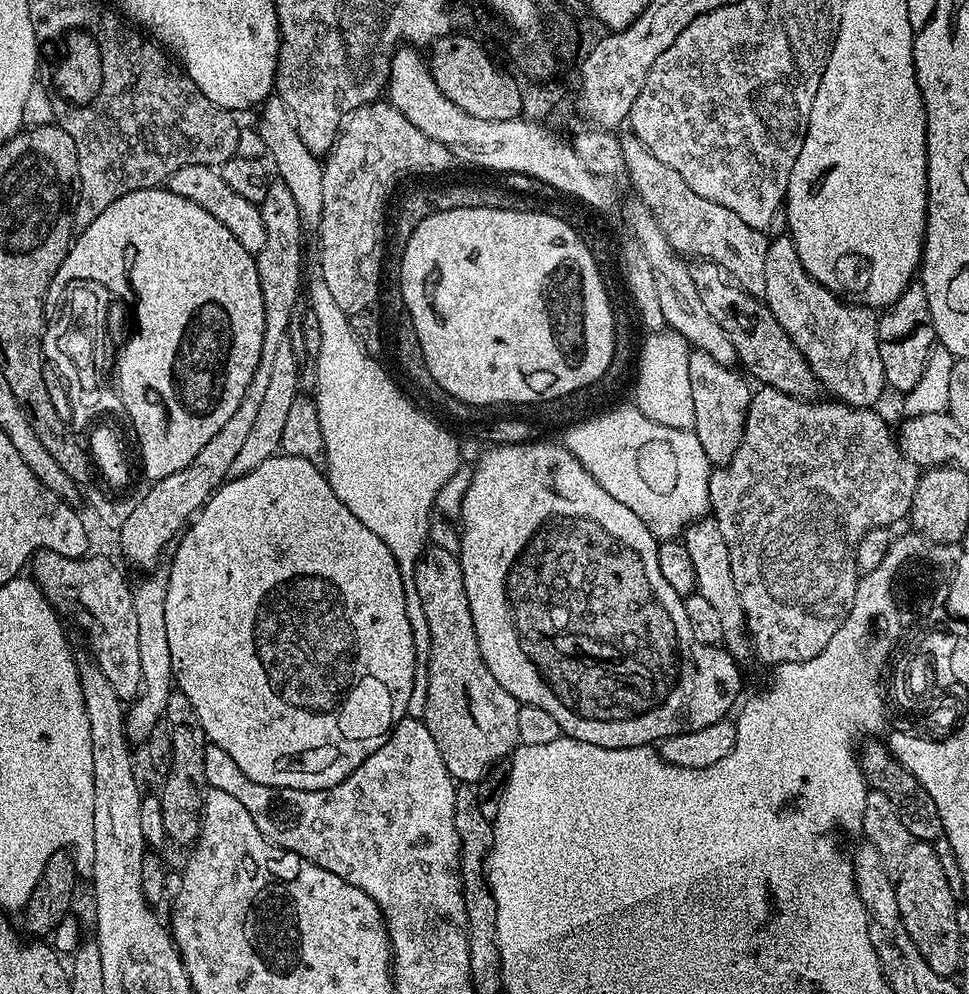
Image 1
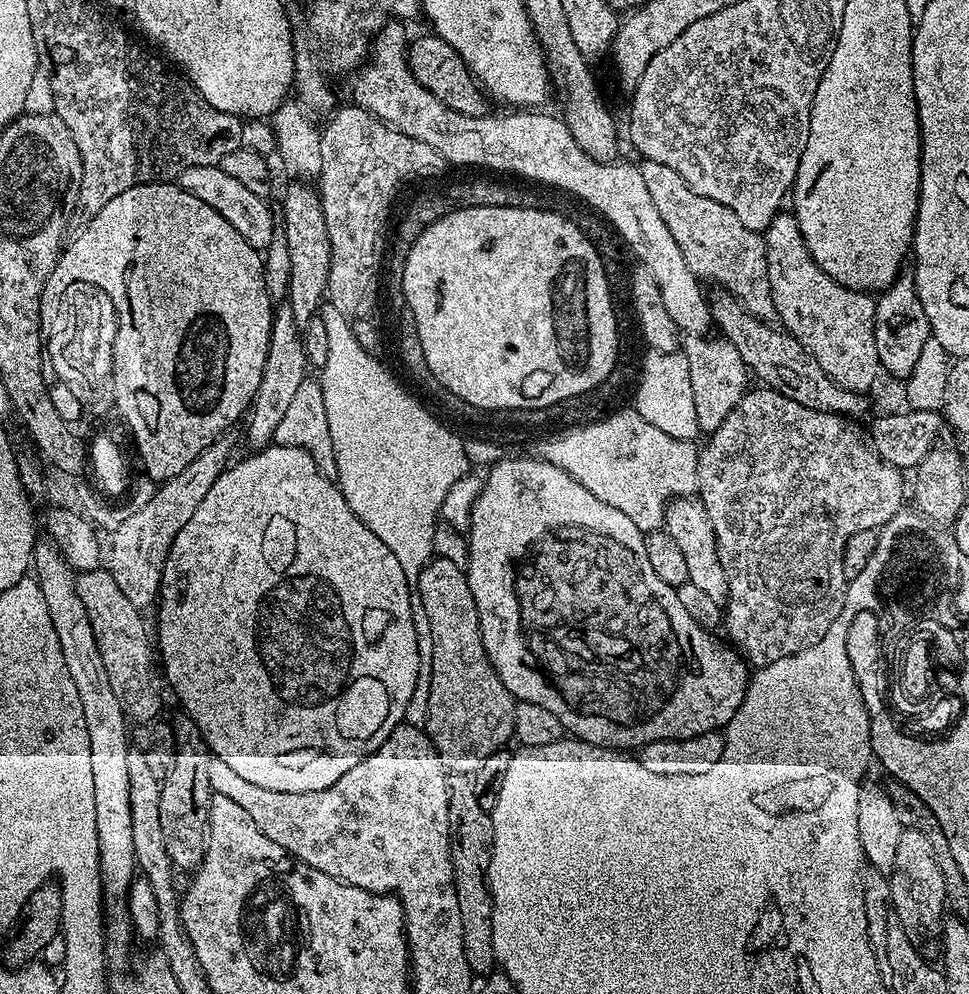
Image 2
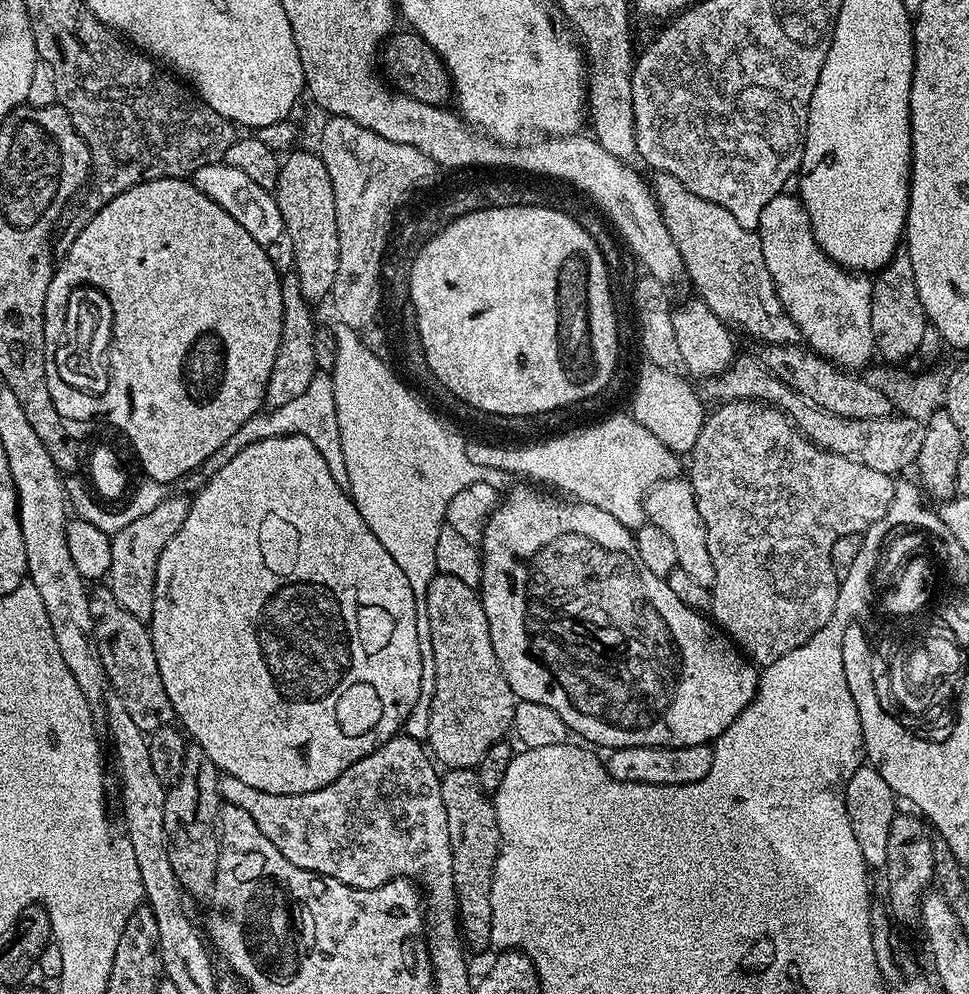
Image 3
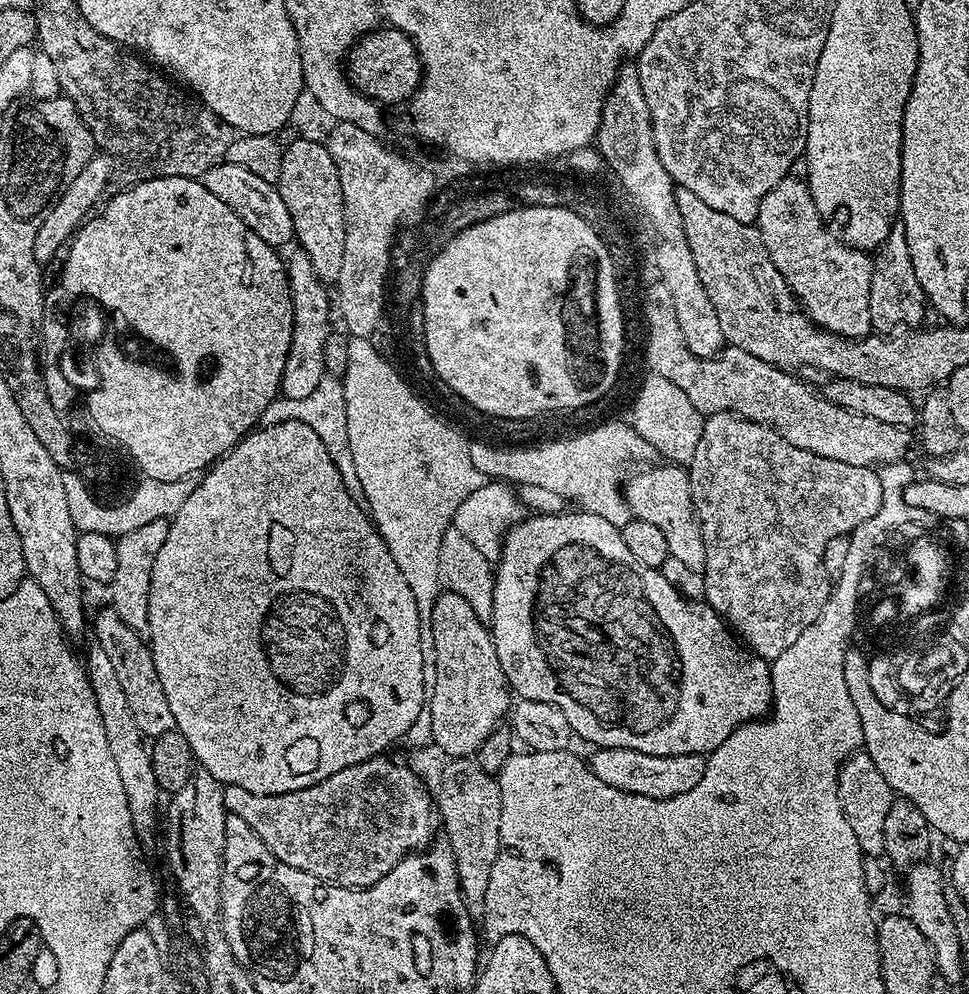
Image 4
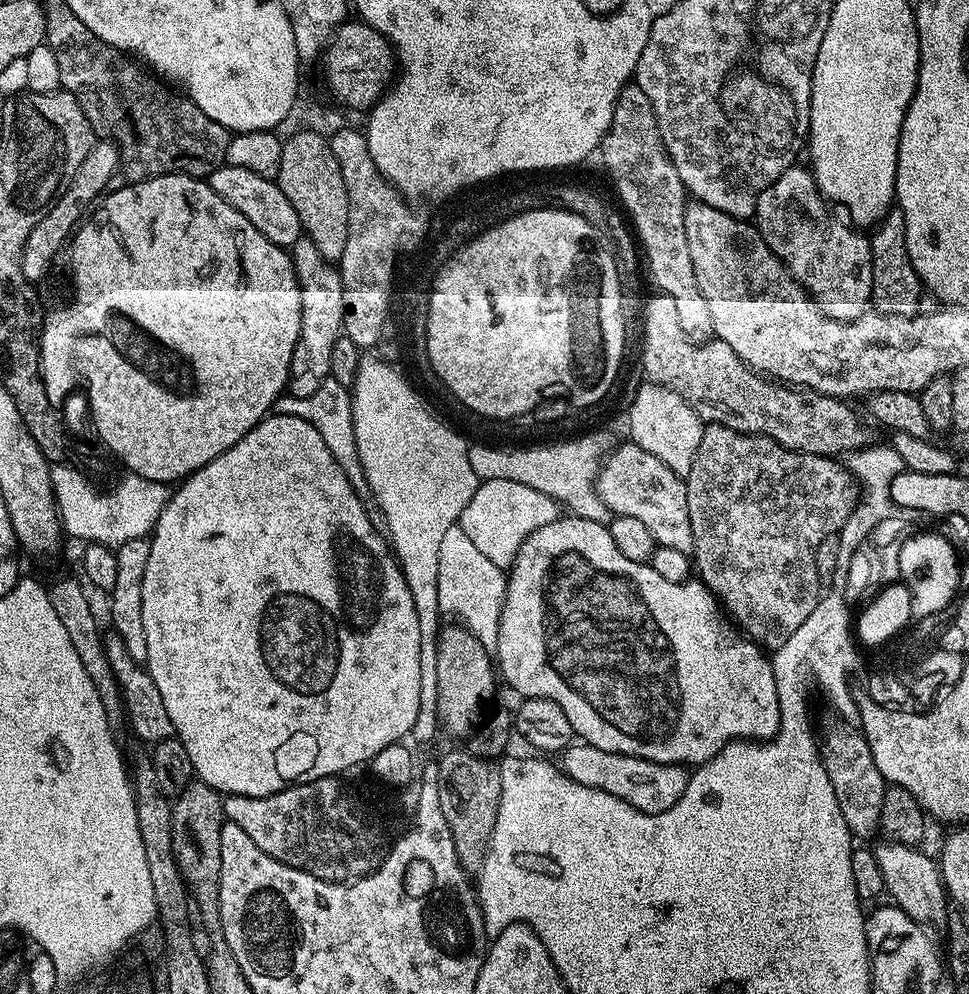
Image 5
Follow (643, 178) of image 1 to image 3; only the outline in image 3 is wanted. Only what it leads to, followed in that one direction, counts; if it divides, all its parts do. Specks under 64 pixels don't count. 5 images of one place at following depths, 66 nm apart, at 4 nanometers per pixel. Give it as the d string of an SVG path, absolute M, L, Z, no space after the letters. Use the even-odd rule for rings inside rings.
M656 172L654 178L656 181L653 179L650 187L655 195L656 204L660 207L660 217L664 220L666 230L670 230L670 238L674 238L674 246L678 246L678 254L682 254L686 276L692 279L692 284L696 287L695 295L704 300L706 306L710 306L710 310L714 310L719 320L723 320L733 329L741 328L746 335L761 340L761 345L797 343L798 333L794 322L790 314L784 312L770 270L766 270L759 235L753 229L739 224L738 218L734 218L730 210L714 202L706 202L698 198L698 194L686 190L686 186L678 182L678 178L665 172Z

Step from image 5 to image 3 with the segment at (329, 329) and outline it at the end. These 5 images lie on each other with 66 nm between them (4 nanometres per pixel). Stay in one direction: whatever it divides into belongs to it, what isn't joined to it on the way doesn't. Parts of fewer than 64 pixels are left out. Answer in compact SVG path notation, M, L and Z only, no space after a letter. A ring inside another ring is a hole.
M285 271L280 277L282 286L282 340L274 358L274 370L270 370L270 382L264 395L269 409L282 406L286 402L298 398L310 386L314 374L318 371L315 362L315 332L317 321L312 321L313 310L308 301L304 300L299 290L299 279L295 271Z

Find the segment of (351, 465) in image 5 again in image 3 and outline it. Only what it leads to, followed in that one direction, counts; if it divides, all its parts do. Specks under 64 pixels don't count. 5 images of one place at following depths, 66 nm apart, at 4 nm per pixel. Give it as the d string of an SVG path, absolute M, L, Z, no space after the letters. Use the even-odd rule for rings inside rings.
M318 370L308 389L298 394L298 398L293 398L292 401L269 412L261 410L250 417L241 428L234 430L234 434L230 434L230 438L226 438L226 442L222 442L219 455L224 460L229 460L254 442L278 436L310 438L310 442L318 446L318 454L326 458L326 466L330 466L330 474L334 474L334 482L347 489L346 457L342 454L342 436L338 434L338 410L334 406L334 384L329 373Z

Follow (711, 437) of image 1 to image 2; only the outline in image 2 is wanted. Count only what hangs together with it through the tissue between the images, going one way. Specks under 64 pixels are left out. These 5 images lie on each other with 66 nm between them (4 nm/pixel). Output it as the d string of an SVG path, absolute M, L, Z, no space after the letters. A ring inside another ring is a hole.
M688 334L682 340L686 366L690 366L690 386L694 390L694 410L698 414L700 431L704 434L711 434L714 430L718 430L718 426L722 426L726 414L730 414L730 410L734 410L734 406L738 406L738 402L744 397L749 387L748 380L750 381L750 373L745 368L736 347L729 340L723 338L711 340L710 337L711 335L708 334Z

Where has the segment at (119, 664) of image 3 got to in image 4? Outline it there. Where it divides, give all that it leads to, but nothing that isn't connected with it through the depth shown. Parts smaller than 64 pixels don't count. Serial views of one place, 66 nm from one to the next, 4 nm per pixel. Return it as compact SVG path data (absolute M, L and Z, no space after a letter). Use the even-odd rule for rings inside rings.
M110 606L96 616L96 632L94 638L106 650L110 657L122 691L126 693L126 702L130 706L130 714L134 714L134 723L146 738L153 738L175 729L174 714L170 714L170 702L166 702L166 693L162 690L162 682L158 682L158 670L154 670L154 658L151 647L146 643L141 633L130 630L122 618Z

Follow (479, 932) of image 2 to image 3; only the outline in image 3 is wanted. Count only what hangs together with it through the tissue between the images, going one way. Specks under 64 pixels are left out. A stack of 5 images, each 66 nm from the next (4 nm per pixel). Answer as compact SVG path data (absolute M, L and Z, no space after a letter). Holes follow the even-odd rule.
M448 768L440 777L442 806L446 806L446 830L450 830L450 854L456 891L456 915L463 943L476 952L489 951L490 886L500 853L500 831L493 797L484 791L471 768Z

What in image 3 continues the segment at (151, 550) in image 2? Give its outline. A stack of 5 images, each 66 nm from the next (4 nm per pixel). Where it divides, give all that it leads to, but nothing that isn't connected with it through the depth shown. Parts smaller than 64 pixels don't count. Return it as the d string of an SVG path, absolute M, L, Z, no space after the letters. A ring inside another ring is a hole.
M165 495L164 500L158 502L158 506L154 506L154 510L150 510L150 514L142 514L142 518L134 518L134 522L130 522L130 526L118 530L111 537L112 557L110 558L110 570L106 577L106 584L107 587L111 588L118 606L122 606L122 610L130 610L130 614L134 614L134 618L145 622L152 619L158 558L162 554L162 550L166 550L166 542L170 542L170 538L174 538L174 534L178 534L178 530L182 530L182 522L186 522L189 503L190 500L187 495L185 497Z

